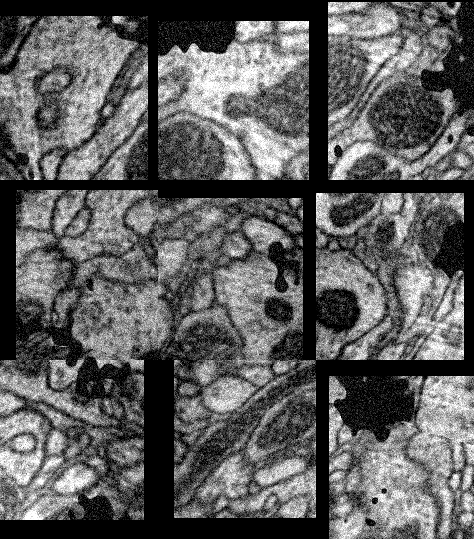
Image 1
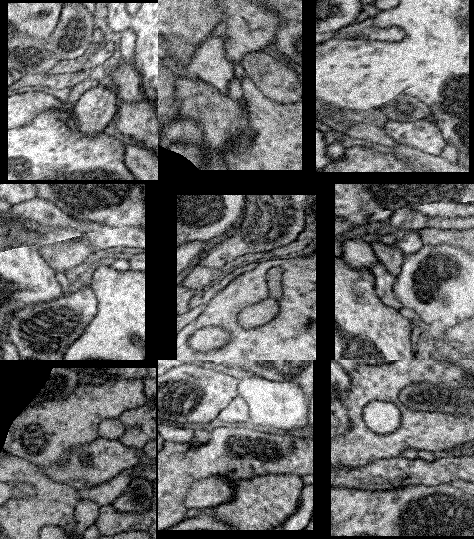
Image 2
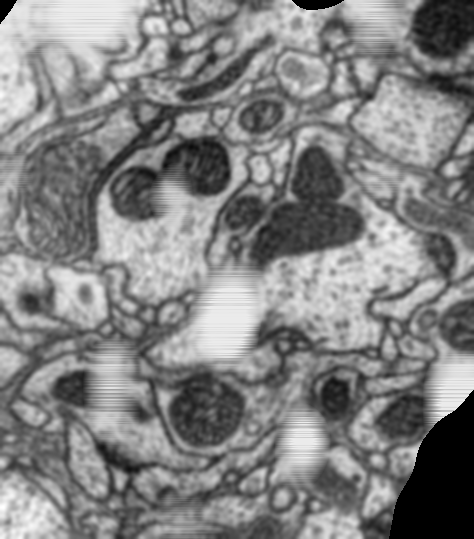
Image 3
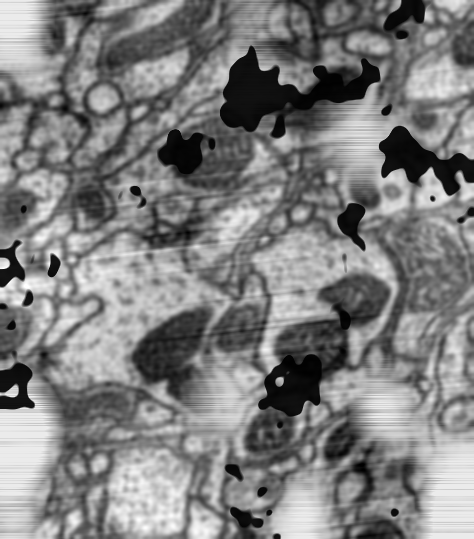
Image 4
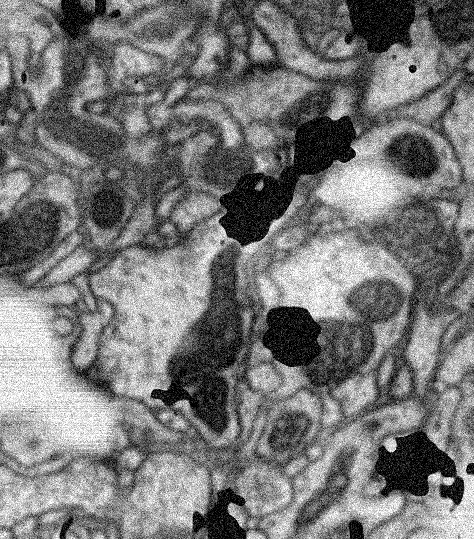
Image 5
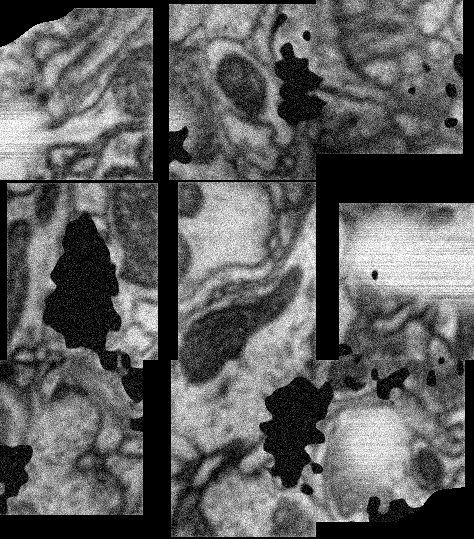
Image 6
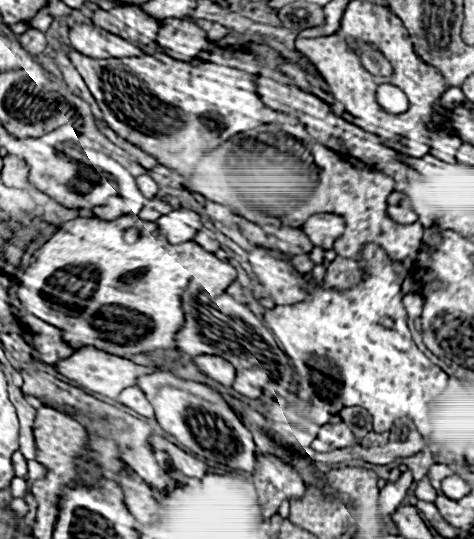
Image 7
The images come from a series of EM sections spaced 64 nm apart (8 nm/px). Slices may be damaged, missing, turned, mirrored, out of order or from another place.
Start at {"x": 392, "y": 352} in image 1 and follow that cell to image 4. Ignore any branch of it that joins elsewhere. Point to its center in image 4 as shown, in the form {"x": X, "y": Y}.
{"x": 403, "y": 369}

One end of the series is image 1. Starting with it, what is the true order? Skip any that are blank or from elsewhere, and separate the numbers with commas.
1, 7, 2, 4, 3, 5, 6

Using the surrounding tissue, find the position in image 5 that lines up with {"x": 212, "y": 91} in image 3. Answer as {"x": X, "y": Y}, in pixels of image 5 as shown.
{"x": 356, "y": 440}

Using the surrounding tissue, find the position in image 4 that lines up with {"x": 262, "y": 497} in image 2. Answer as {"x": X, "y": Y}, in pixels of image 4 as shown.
{"x": 385, "y": 458}

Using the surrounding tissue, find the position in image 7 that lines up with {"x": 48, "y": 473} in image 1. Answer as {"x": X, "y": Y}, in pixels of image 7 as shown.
{"x": 429, "y": 517}

